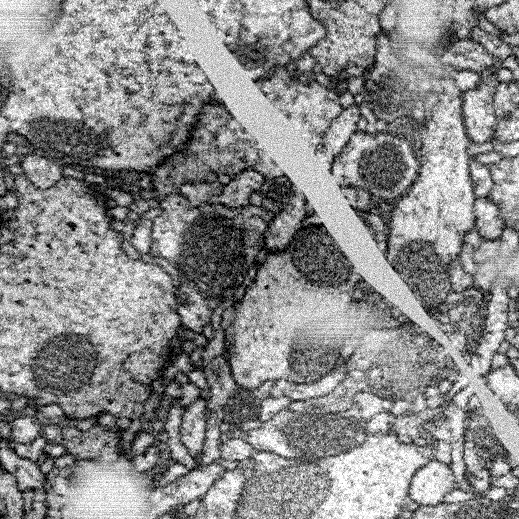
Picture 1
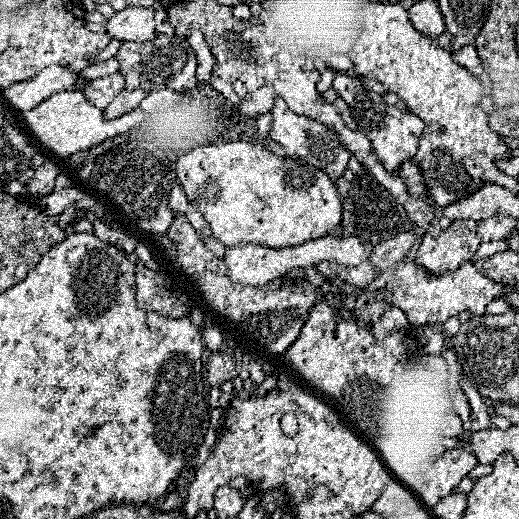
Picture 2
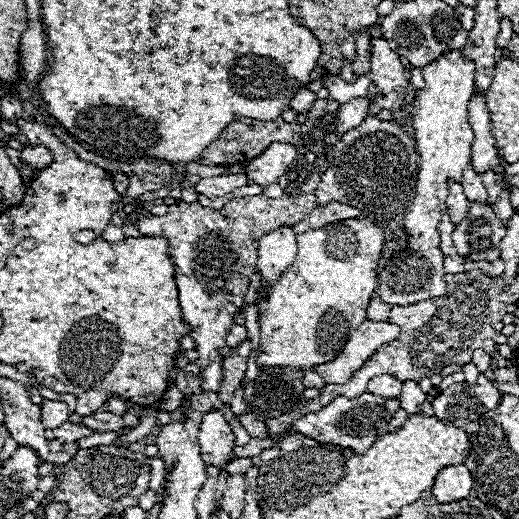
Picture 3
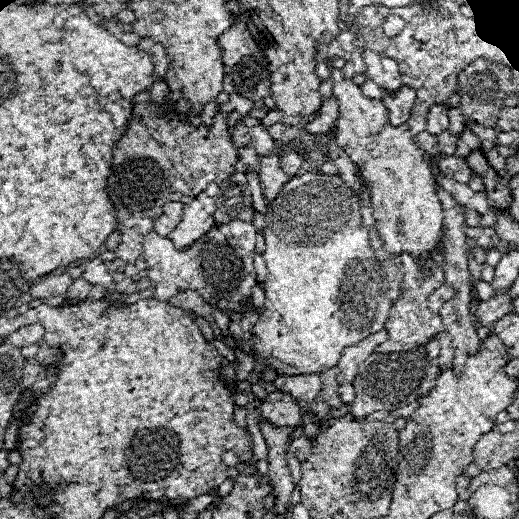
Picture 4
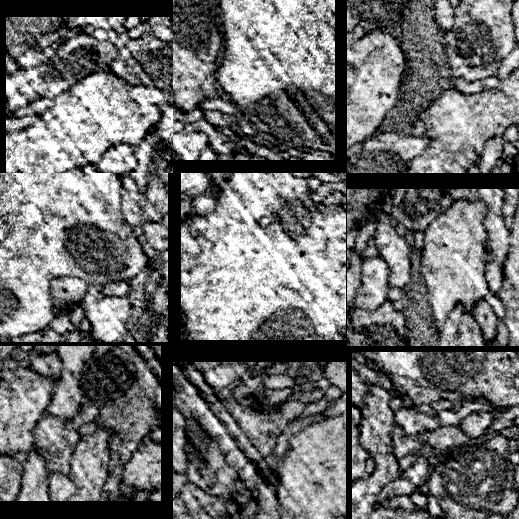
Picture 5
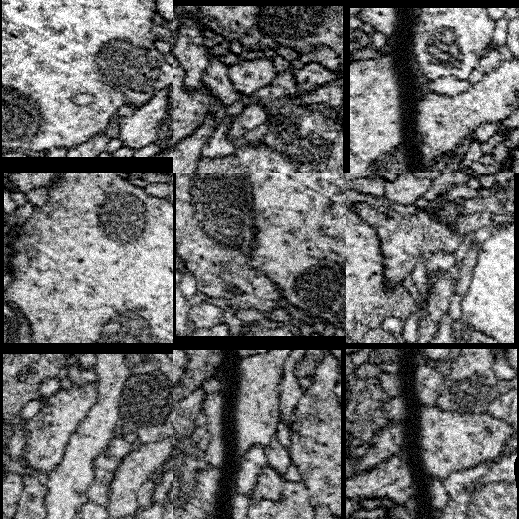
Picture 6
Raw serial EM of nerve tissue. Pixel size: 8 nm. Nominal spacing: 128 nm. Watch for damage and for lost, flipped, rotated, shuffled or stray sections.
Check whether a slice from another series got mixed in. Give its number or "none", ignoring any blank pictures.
none

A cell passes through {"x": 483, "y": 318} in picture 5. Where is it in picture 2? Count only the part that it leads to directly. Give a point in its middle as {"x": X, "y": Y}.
{"x": 93, "y": 71}

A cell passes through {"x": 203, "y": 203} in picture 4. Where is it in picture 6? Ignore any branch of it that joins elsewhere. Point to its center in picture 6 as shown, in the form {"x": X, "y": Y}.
{"x": 139, "y": 131}

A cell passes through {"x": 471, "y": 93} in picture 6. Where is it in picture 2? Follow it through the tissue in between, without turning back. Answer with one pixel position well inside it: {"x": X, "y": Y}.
{"x": 269, "y": 62}

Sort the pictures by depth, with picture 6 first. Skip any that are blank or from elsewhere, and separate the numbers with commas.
6, 5, 2, 3, 1, 4

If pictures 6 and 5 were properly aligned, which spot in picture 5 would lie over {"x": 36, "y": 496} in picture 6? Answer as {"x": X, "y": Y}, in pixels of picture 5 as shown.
{"x": 7, "y": 471}

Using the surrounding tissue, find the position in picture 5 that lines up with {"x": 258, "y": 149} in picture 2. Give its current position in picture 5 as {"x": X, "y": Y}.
{"x": 373, "y": 122}

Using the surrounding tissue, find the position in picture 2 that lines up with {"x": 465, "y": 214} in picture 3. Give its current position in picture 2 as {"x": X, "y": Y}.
{"x": 155, "y": 81}

